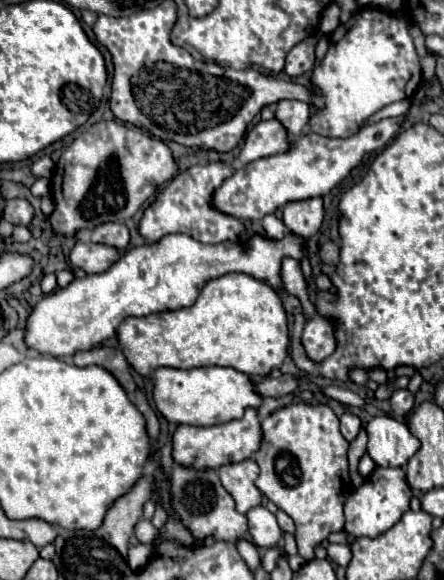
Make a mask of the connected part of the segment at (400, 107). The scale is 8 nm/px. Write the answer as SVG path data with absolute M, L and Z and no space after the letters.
M402 100L395 103L392 103L383 109L380 112L376 112L366 121L366 124L376 123L385 118L398 117L405 114L410 107L409 100Z

